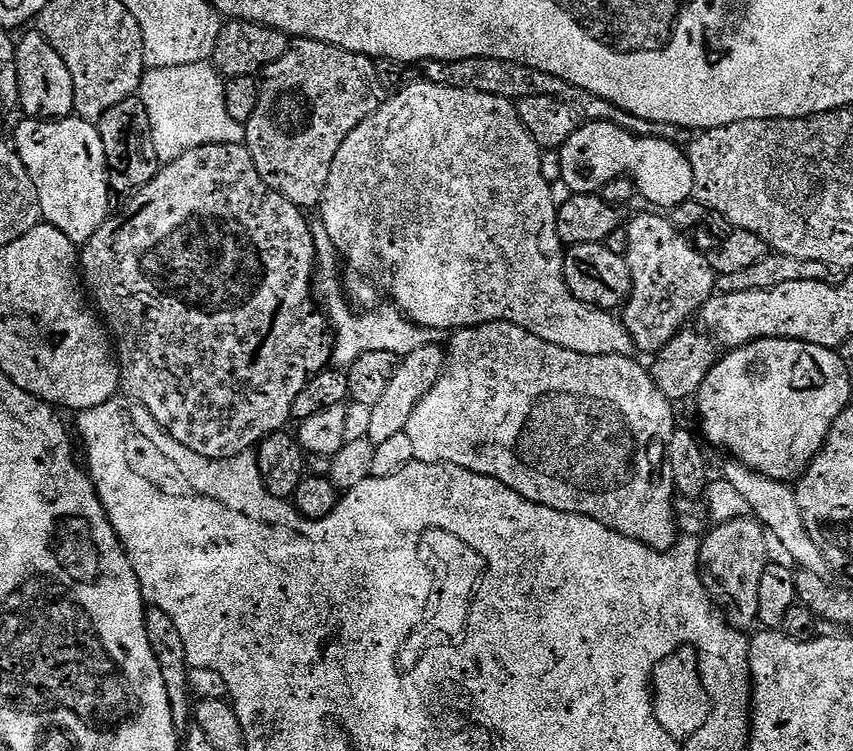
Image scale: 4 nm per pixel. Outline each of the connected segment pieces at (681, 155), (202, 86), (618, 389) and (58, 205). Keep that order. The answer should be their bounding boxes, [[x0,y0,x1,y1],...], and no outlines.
[[558,122,694,210],[138,62,244,165],[406,320,678,552],[12,116,112,246]]

